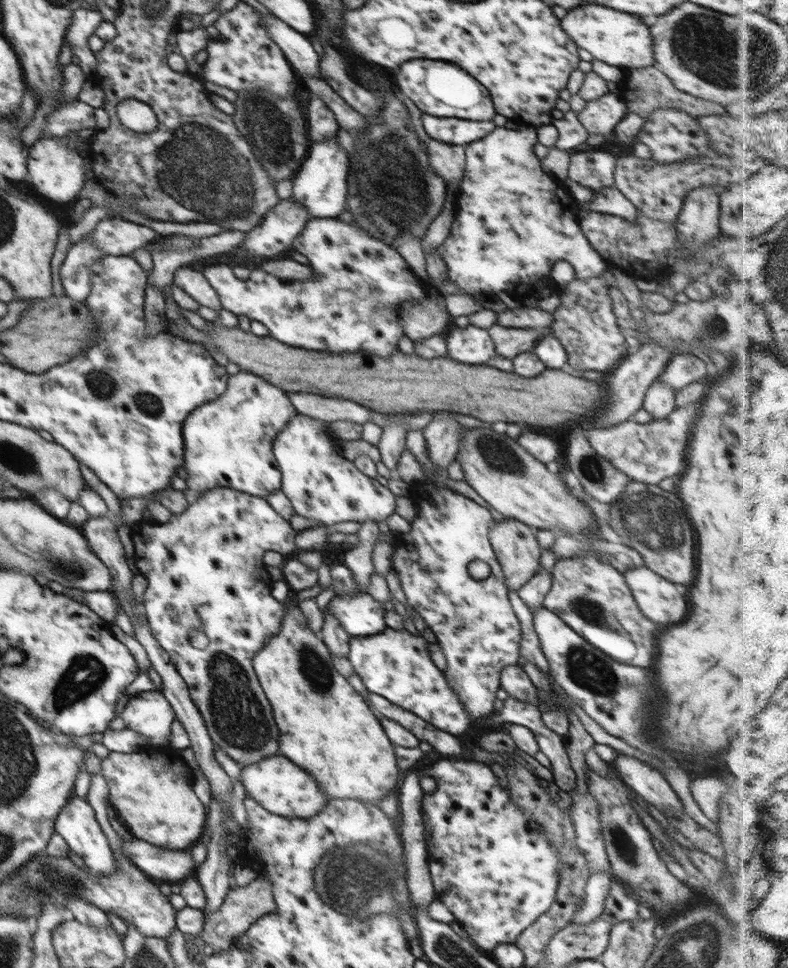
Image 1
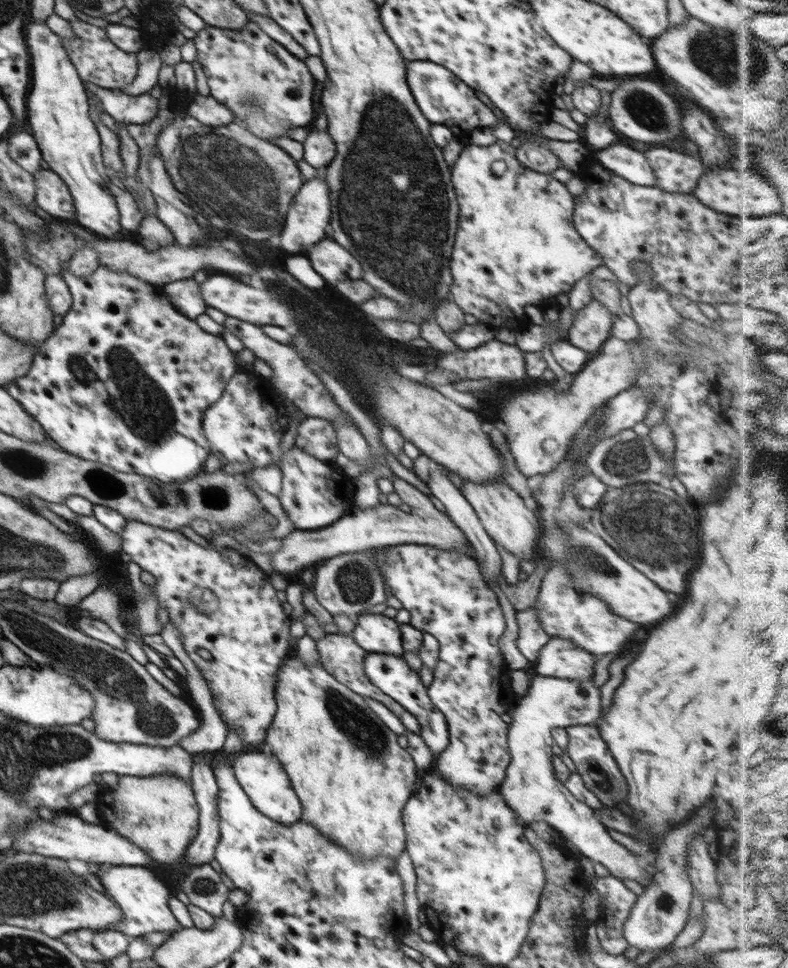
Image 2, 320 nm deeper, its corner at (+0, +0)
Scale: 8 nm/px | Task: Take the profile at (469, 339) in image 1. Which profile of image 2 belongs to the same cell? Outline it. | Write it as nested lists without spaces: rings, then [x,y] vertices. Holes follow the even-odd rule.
[[[494,338],[487,340],[486,344],[480,344],[476,348],[460,349],[459,351],[446,353],[437,361],[435,369],[427,373],[427,379],[435,385],[480,378],[505,378],[509,381],[527,378],[523,350],[520,350],[516,345],[510,346],[510,344],[500,342]]]

